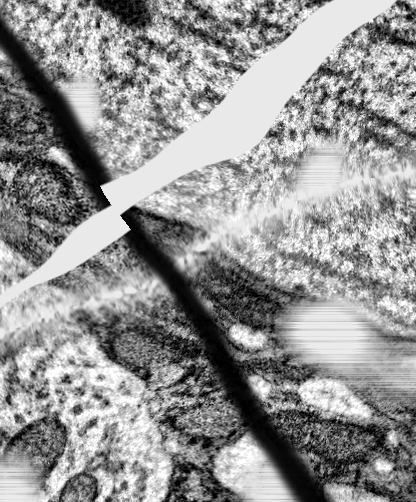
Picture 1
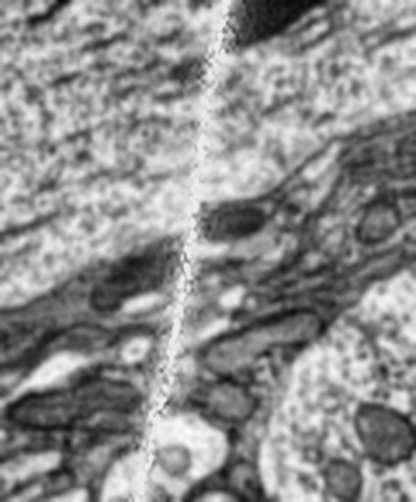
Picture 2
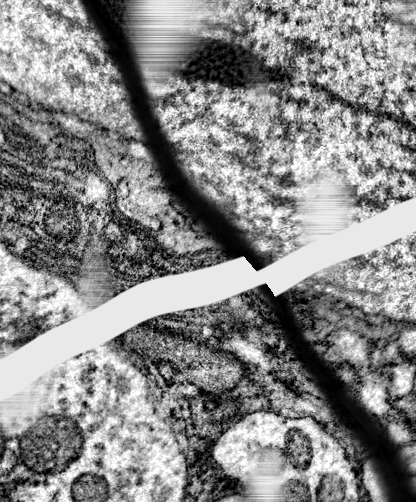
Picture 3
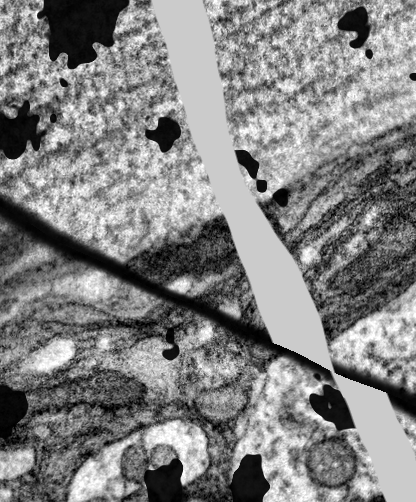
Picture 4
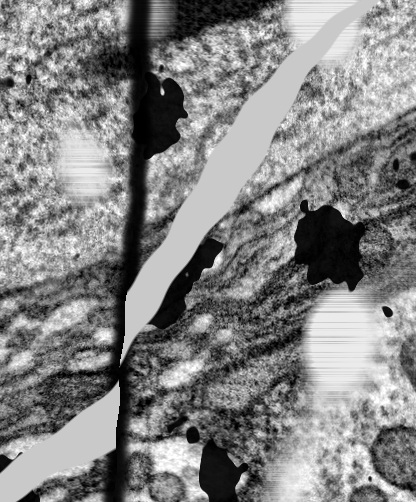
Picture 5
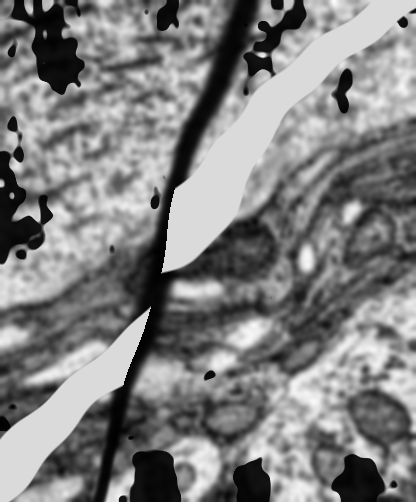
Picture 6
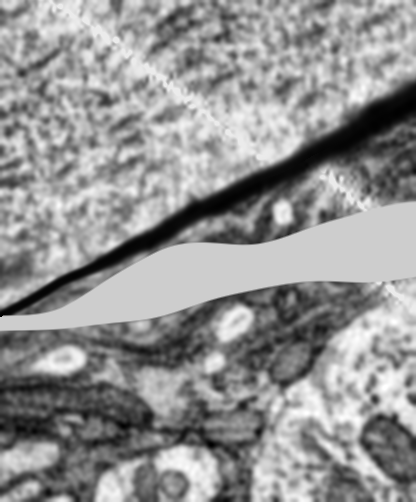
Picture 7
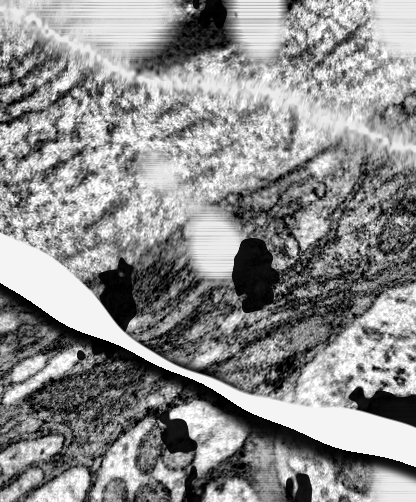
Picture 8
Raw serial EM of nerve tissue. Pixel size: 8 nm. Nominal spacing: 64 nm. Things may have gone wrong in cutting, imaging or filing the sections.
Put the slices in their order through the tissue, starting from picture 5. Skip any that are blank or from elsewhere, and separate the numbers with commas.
5, 3, 8, 2, 1, 6, 7, 4

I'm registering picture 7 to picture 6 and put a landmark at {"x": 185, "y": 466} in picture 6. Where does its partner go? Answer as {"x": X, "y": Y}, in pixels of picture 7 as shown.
{"x": 178, "y": 472}

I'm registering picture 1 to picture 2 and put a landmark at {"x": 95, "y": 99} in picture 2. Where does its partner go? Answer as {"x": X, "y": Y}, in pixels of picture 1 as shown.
{"x": 336, "y": 104}

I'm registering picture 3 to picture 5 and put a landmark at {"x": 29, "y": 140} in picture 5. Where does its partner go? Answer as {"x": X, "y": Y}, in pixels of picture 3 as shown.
{"x": 385, "y": 152}

